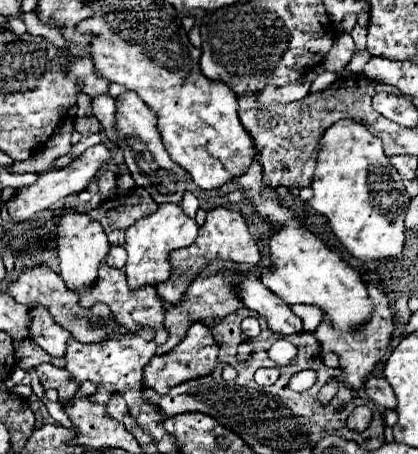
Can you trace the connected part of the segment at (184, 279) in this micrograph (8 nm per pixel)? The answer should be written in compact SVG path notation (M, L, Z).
M217 206L213 210L207 212L207 220L205 224L199 228L199 236L197 240L187 246L187 248L179 248L175 252L169 254L169 264L171 264L171 276L157 284L157 294L169 302L169 304L179 304L183 292L187 290L189 278L193 278L201 268L207 266L207 262L211 260L231 260L237 264L257 264L259 262L259 248L255 238L249 234L249 226L243 220L243 216L235 210L229 210L225 206Z

